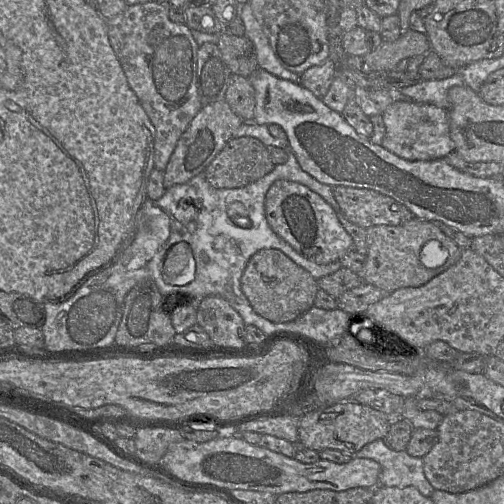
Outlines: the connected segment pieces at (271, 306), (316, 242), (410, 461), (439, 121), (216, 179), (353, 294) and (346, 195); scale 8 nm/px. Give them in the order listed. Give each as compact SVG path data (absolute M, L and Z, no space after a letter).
M262 249L247 262L241 288L252 308L260 316L275 322L289 322L314 306L319 286L317 280L278 249Z
M275 181L266 193L265 214L268 224L278 236L299 254L317 264L339 261L348 251L354 249L352 237L341 225L331 205L301 183Z
M383 439L366 444L352 457L369 458L378 462L381 466L379 474L381 486L398 488L413 486L426 497L430 497L435 490L425 477L421 457L410 456L405 450L392 450Z
M407 99L394 100L381 116L386 128L381 146L398 157L411 161L435 160L455 151L446 109Z
M244 136L231 138L204 174L215 188L240 188L264 177L274 167L269 148L256 138Z
M362 283L360 286L346 291L337 299L338 308L353 317L362 316L368 307L382 300L388 294L390 293L372 284Z
M348 186L332 189L341 212L364 229L378 225L399 226L414 217L405 205L377 191Z

